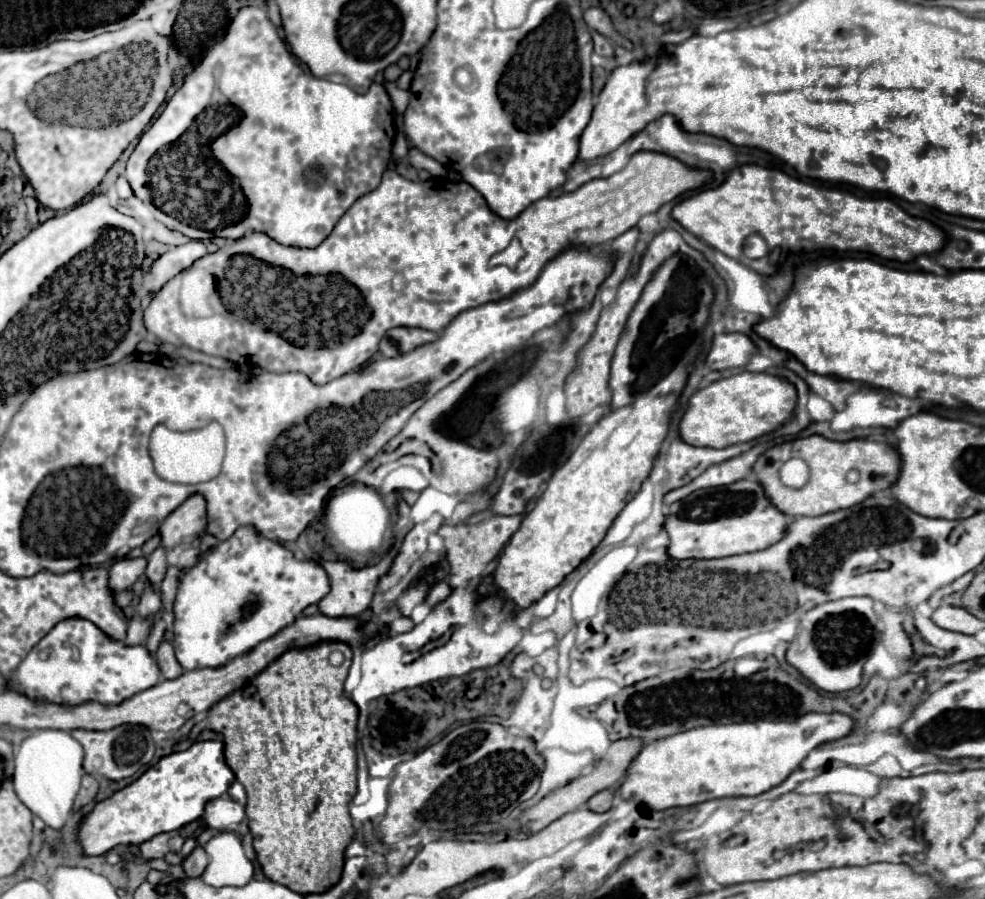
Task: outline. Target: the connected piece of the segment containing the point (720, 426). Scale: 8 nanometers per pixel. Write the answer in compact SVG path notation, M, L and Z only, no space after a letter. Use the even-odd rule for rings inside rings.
M743 371L699 389L689 399L679 431L687 443L697 447L729 447L735 443L747 443L789 423L795 405L797 389L787 379L771 373Z

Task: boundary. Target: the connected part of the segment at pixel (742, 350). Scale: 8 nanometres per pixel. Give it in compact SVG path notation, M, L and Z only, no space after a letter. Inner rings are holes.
M721 333L713 339L707 367L713 371L743 367L757 353L755 343L745 333Z

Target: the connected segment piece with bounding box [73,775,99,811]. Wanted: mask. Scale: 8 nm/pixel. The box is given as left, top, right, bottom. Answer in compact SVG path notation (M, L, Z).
M83 775L83 783L81 783L81 789L77 793L77 799L75 799L75 811L83 809L87 803L91 803L95 799L99 791L99 781L93 777L93 775Z

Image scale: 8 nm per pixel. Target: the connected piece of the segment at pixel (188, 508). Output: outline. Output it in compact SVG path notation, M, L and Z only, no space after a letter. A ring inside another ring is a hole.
M191 495L181 507L177 507L159 527L161 545L173 551L183 539L195 539L205 533L207 515L205 499L201 495Z

